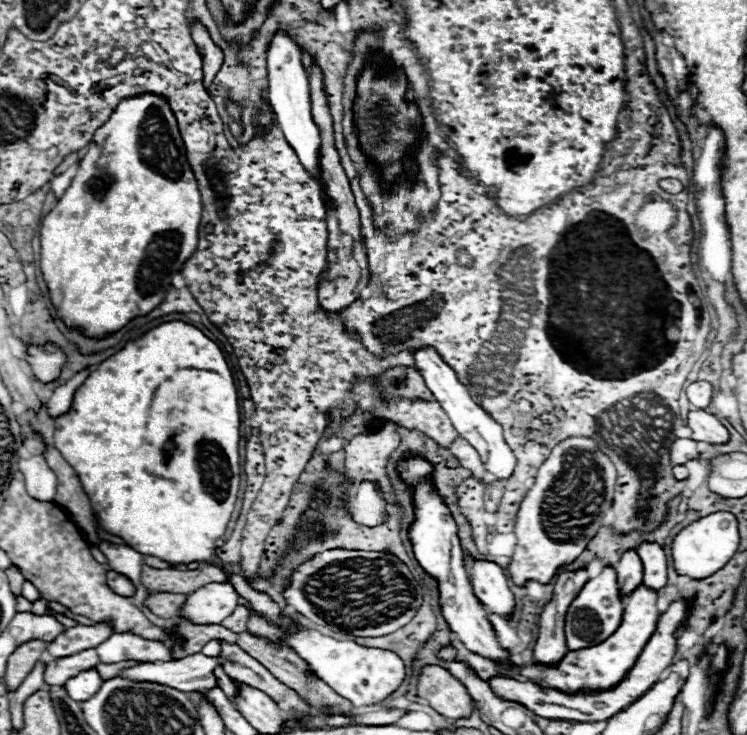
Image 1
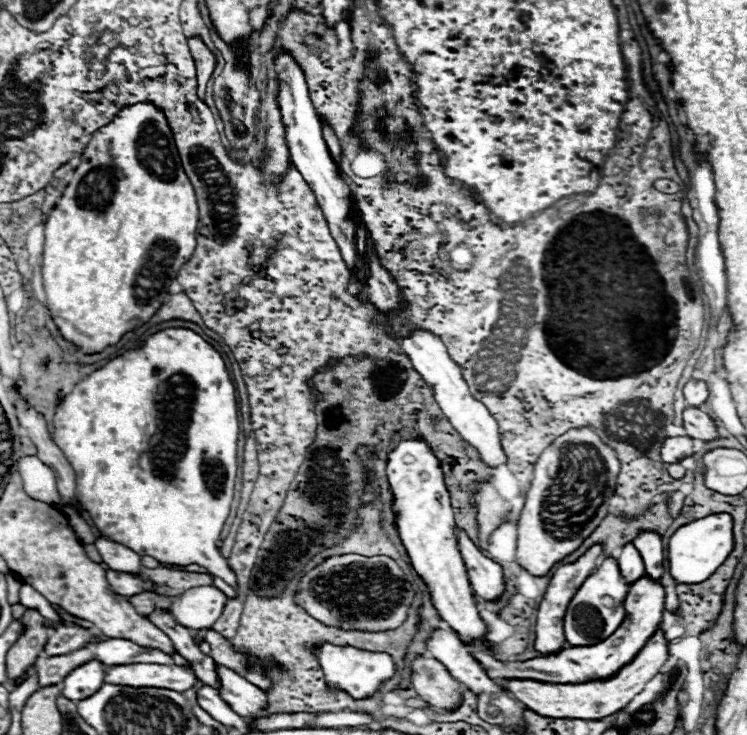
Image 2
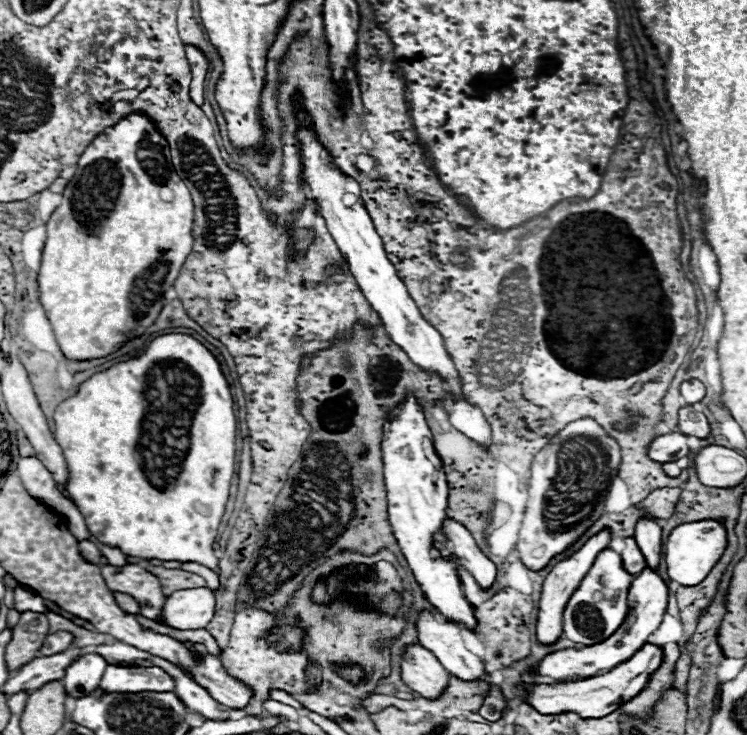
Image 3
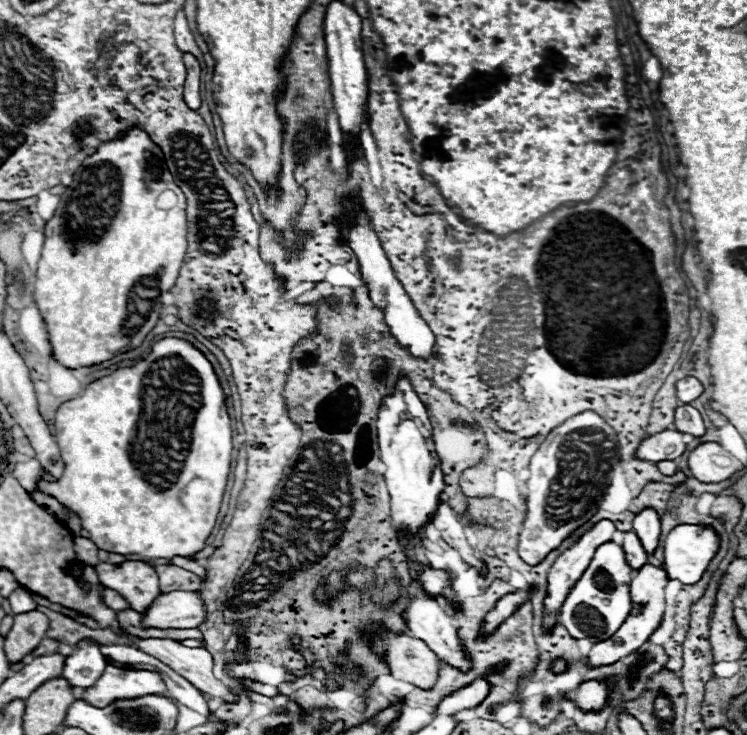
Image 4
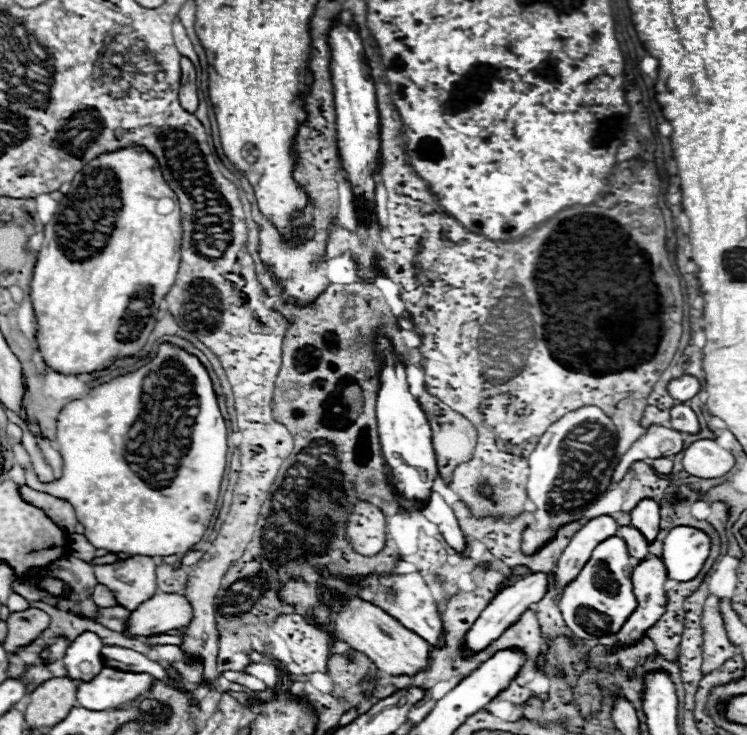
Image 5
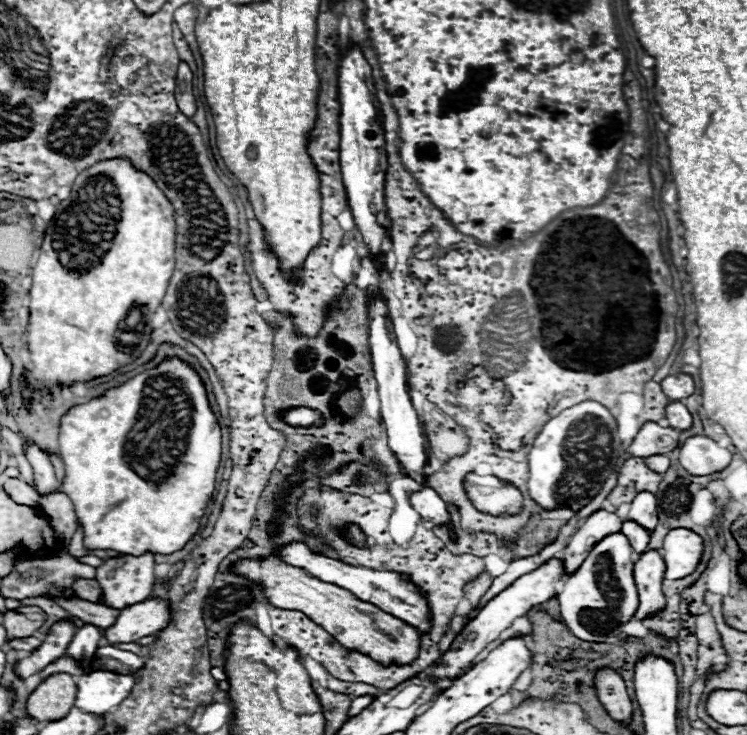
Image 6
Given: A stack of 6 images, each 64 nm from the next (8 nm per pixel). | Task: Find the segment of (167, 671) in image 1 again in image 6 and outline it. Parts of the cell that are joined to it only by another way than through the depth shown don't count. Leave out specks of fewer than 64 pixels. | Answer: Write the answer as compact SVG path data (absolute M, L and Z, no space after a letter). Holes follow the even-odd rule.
M98 670L88 676L76 676L76 708L88 714L106 714L134 690L132 674L116 674L110 670Z

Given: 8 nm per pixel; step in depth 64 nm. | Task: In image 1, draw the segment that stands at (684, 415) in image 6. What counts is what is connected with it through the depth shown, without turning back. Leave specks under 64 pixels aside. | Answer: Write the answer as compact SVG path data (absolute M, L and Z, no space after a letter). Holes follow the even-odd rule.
M692 410L688 414L688 426L692 428L692 438L708 444L726 444L730 440L728 428L714 416L704 410Z

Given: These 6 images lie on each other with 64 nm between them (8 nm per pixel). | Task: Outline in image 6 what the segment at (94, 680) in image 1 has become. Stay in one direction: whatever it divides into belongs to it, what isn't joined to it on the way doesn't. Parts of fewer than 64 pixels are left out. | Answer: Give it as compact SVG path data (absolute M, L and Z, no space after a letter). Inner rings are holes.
M86 624L74 634L66 656L80 662L80 666L84 668L84 674L90 674L92 672L92 660L96 656L96 650L100 648L100 640L102 640L100 630L94 624Z

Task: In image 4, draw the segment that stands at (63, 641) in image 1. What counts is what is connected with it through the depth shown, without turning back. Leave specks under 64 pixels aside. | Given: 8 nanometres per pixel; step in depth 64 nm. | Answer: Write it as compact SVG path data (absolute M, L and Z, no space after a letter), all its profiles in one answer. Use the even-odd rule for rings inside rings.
M46 638L40 642L40 646L34 650L34 656L44 656L44 654L54 654L58 652L60 648L60 642L58 640L52 640L52 638Z

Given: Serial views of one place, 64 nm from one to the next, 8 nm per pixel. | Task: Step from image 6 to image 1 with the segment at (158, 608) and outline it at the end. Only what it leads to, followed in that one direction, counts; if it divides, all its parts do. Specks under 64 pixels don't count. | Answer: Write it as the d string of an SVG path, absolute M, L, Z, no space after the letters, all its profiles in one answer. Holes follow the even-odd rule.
M212 582L212 584L198 588L196 592L188 594L188 600L186 600L180 616L190 618L194 624L220 624L224 618L228 618L234 612L234 608L238 604L240 604L238 592L234 590L234 586L230 582Z

